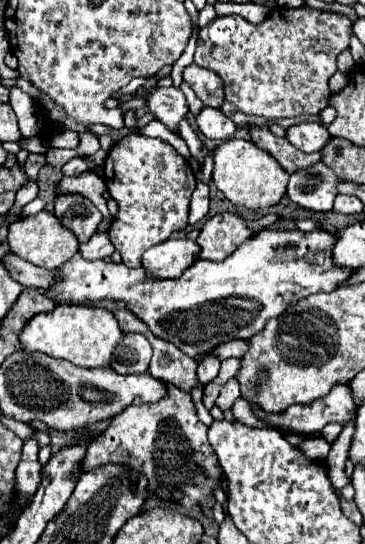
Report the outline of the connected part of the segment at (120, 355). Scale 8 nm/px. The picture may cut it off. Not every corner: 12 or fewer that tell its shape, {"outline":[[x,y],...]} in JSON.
{"outline":[[140,333],[118,341],[110,367],[122,375],[146,373],[152,347]]}

